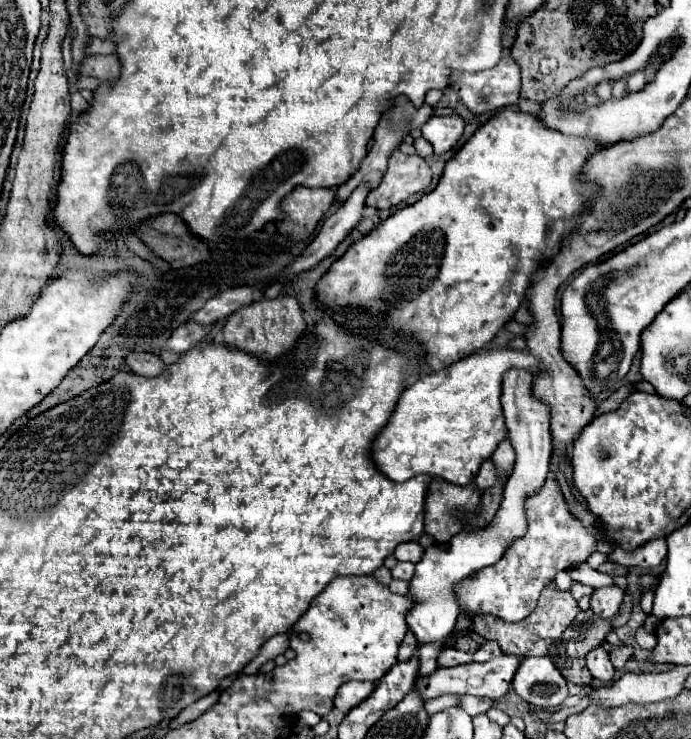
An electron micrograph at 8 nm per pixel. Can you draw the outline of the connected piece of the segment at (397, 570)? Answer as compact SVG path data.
M403 561L403 563L397 563L393 569L391 569L391 573L393 573L393 577L395 579L411 579L413 577L413 573L415 573L415 565L413 563L409 563L409 561Z

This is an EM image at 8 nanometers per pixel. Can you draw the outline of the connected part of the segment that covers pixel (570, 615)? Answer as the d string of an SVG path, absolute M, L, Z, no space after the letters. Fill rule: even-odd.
M553 587L543 589L537 607L533 609L533 613L529 617L525 617L523 621L517 623L507 623L507 621L499 621L497 617L491 615L475 615L473 619L473 631L479 633L485 639L495 639L501 647L503 653L511 653L511 655L547 655L547 647L557 641L563 631L571 625L571 621L575 619L575 615L579 613L579 605L577 601L571 597L571 593L559 593Z

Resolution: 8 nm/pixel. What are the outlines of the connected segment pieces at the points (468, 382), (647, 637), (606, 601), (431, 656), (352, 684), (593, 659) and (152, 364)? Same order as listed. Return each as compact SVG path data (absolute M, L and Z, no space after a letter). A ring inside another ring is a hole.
M481 349L447 369L419 377L403 391L387 427L373 443L371 455L379 471L395 483L423 473L455 485L471 483L481 463L507 437L501 393L503 375L509 369L525 369L529 375L537 375L539 359L529 351Z
M639 627L639 631L637 631L635 639L637 639L637 645L639 645L641 649L647 649L647 651L653 651L653 649L655 649L655 645L657 645L655 635L653 635L653 633L645 633L645 629L643 629L643 627Z
M617 585L599 587L591 595L591 611L603 619L611 619L625 599L625 591Z
M431 643L431 645L421 645L419 647L419 677L421 679L423 675L429 675L437 669L437 655L441 653L443 649L443 643Z
M347 681L339 687L335 695L335 707L347 713L363 699L367 699L373 693L373 689L375 689L375 683L369 683L369 681Z
M599 645L599 647L591 649L591 653L587 653L587 667L589 667L591 675L601 681L609 681L615 675L615 667L609 659L609 653L603 649L603 645Z
M139 351L129 353L125 357L125 363L133 373L143 375L143 377L155 377L165 369L165 363L153 353L139 353Z

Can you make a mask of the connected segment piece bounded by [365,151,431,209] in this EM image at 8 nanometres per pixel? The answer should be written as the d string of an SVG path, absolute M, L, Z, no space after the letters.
M395 151L389 157L389 169L383 181L369 193L365 203L377 209L389 209L409 199L411 195L425 191L429 183L431 169L425 159L419 155L405 155L401 151Z

